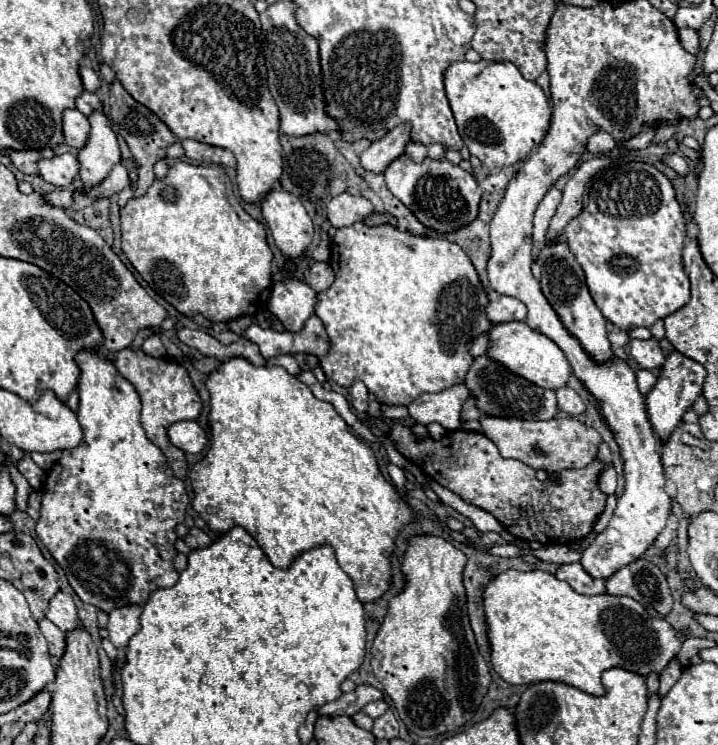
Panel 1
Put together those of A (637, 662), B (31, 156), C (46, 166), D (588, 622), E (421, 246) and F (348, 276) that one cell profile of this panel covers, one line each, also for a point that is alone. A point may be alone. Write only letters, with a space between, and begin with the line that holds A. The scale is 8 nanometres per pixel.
A D
B
C
E F

